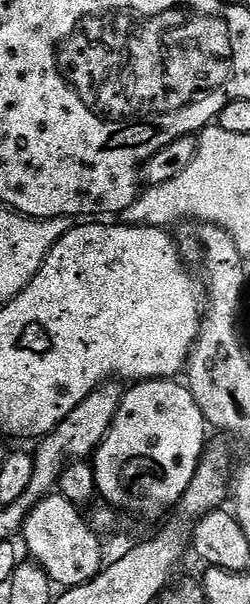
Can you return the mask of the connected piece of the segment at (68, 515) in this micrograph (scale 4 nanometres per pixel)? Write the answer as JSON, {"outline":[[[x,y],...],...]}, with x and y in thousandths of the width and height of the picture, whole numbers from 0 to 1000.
{"outline":[[[220,816],[176,823],[112,849],[80,881],[96,912],[140,934],[200,957],[204,967],[236,974],[316,972],[380,959],[408,947],[408,899],[396,881],[380,879],[332,848],[272,823]]]}

